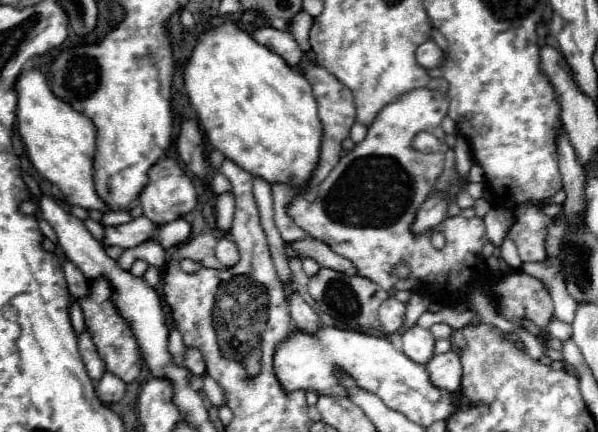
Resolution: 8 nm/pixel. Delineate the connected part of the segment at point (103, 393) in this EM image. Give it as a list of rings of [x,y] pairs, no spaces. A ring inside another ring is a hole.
[[[106,372],[100,378],[100,382],[96,384],[96,394],[104,404],[120,402],[122,396],[124,396],[124,390],[126,390],[126,384],[120,378],[116,378],[114,374],[110,374],[110,372]]]

